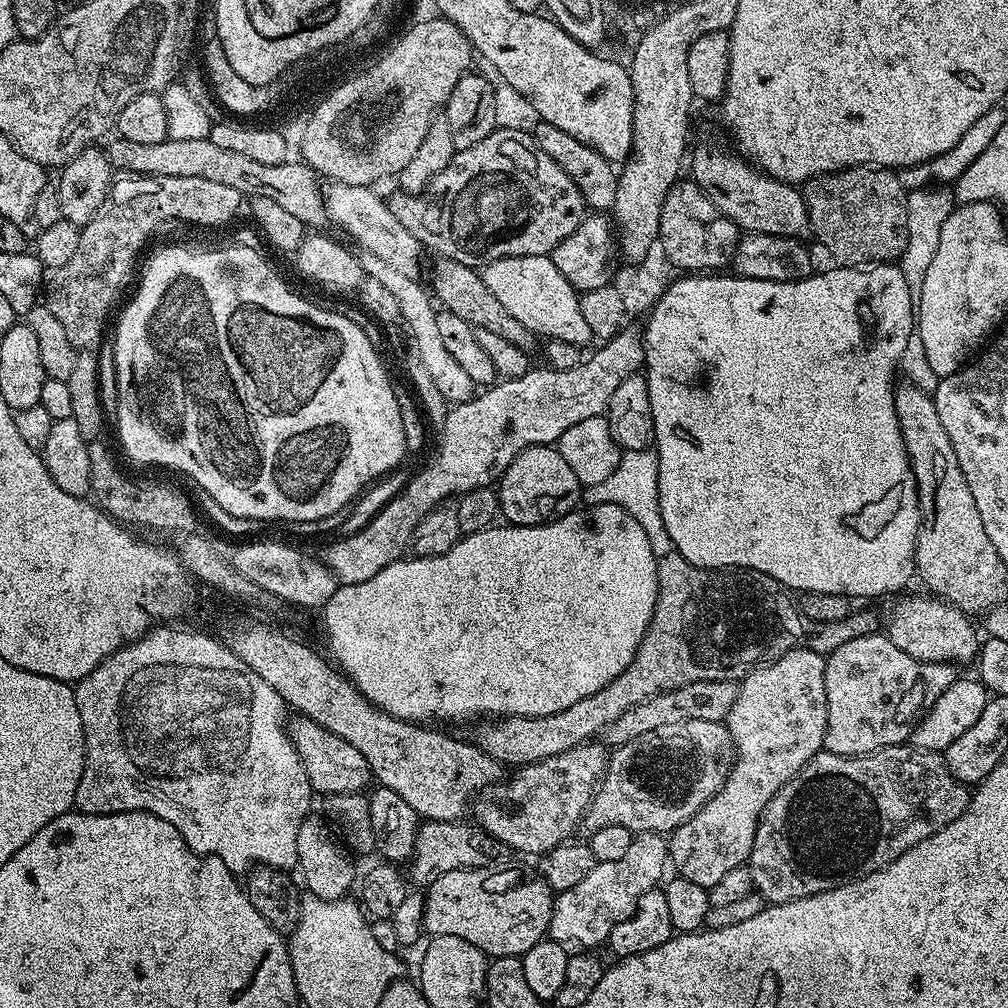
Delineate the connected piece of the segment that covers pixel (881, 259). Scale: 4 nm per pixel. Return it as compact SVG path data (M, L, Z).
M861 166L859 168L844 168L840 172L826 172L822 176L814 176L811 180L803 185L802 195L806 202L806 210L808 211L808 227L811 235L816 235L816 240L833 256L837 265L845 268L858 268L861 266L871 266L873 264L886 264L889 262L899 261L900 256L906 250L906 238L908 231L906 230L906 202L908 201L908 192L902 186L902 182L898 182L895 171L891 168L877 168L875 166Z

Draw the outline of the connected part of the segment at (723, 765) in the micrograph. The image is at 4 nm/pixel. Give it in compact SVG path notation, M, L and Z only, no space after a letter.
M687 720L686 722L673 722L670 726L658 726L658 730L642 734L638 738L634 738L629 744L619 745L619 747L609 755L608 768L604 772L604 779L600 781L596 793L592 796L592 803L589 804L587 812L584 813L582 828L585 828L585 833L588 834L602 830L602 826L626 826L634 834L637 832L671 834L675 828L682 826L682 822L686 822L691 818L692 815L724 785L728 777L728 772L732 769L733 759L734 749L732 739L728 733L727 723L694 722L693 720Z

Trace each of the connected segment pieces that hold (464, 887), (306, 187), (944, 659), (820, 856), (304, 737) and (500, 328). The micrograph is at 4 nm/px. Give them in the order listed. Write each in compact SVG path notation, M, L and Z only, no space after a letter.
M459 868L442 874L434 883L427 885L424 892L423 931L429 937L457 936L466 942L475 944L485 957L524 956L530 946L545 939L548 923L552 917L554 893L544 877L531 876L528 872L519 872L516 868L504 868L501 872L492 872L488 868Z
M112 138L106 144L108 161L113 169L132 176L161 176L162 178L206 178L210 182L218 182L221 186L230 186L238 190L241 197L265 196L278 206L283 206L289 214L294 214L298 222L309 229L316 230L320 223L328 220L328 211L324 208L322 188L318 176L303 162L285 162L278 166L265 166L262 162L254 162L231 150L225 150L210 142L208 138L178 138L162 142L130 142Z
M901 595L896 598L901 600L891 601L893 604L888 608L888 617L882 620L882 628L888 640L894 642L898 650L910 654L910 658L918 658L922 662L956 666L968 664L971 660L973 663L977 659L982 640L976 637L976 628L968 621L971 620L969 613L954 607L947 600L923 595Z
M908 742L891 744L889 748L879 748L876 752L868 752L864 756L839 756L833 752L821 750L816 753L815 758L806 762L806 766L798 770L794 778L790 778L780 787L778 794L774 794L774 798L768 804L768 809L762 814L758 822L758 830L754 834L754 846L746 861L746 866L752 875L752 887L768 904L781 904L782 902L794 902L798 898L806 898L814 894L822 894L826 890L834 890L840 884L848 884L851 880L862 878L874 870L882 870L887 864L894 862L894 858L910 850L910 846L930 838L930 834L954 822L954 818L958 818L958 814L966 810L969 795L970 792L966 785L961 780L955 780L952 777L950 770L944 765L944 757L941 753L927 752Z
M300 714L294 719L297 720L287 721L286 731L288 737L292 739L292 745L298 750L313 793L324 796L333 796L343 792L363 793L373 783L374 777L366 758L362 758L362 754L358 754L358 750L354 750L354 746L350 746L342 738L338 738L338 734L320 726L309 716Z
M443 258L437 259L435 262L437 264L432 268L430 292L441 305L444 303L443 307L447 311L458 314L458 318L462 318L475 329L491 330L494 334L506 338L506 342L514 342L514 346L518 346L523 352L531 353L533 351L532 347L538 343L536 333L526 330L526 326L522 326L522 322L518 322L518 318L511 316L506 310L506 306L502 306L502 302L498 302L498 298L494 298L494 294L490 294L483 275L477 269L466 266L462 262Z

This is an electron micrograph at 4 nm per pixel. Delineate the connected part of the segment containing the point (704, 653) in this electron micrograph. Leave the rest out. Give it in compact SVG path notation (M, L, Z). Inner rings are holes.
M672 550L668 555L659 557L656 573L658 574L658 594L654 614L650 618L650 626L626 670L618 674L602 690L574 702L574 706L566 706L566 710L546 714L545 716L506 716L495 722L484 722L474 736L474 743L490 758L494 758L502 766L523 766L542 762L542 758L554 758L554 754L562 754L571 748L587 744L603 733L620 718L626 710L654 698L658 692L669 692L678 686L686 686L690 682L706 682L707 680L741 681L749 672L753 672L761 664L768 664L795 648L809 648L819 656L827 657L829 652L838 650L838 646L846 646L854 638L871 636L877 631L878 616L872 612L849 611L842 622L814 622L814 618L806 618L794 599L793 593L785 589L783 584L770 578L770 574L762 574L749 568L699 568L682 558L679 552Z

